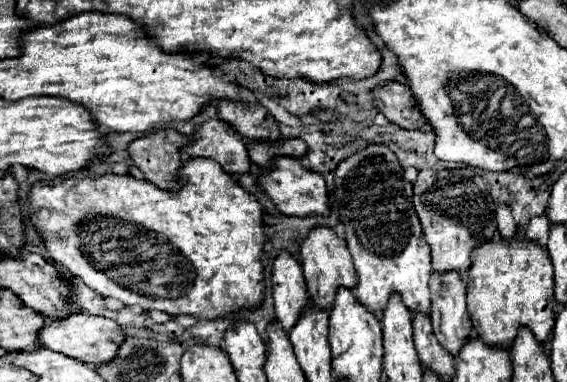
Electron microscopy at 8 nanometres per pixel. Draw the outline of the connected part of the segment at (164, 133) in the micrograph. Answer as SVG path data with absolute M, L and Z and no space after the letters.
M156 130L130 144L128 152L148 182L162 190L176 192L180 188L178 170L182 166L180 148L188 144L188 136L178 130Z

